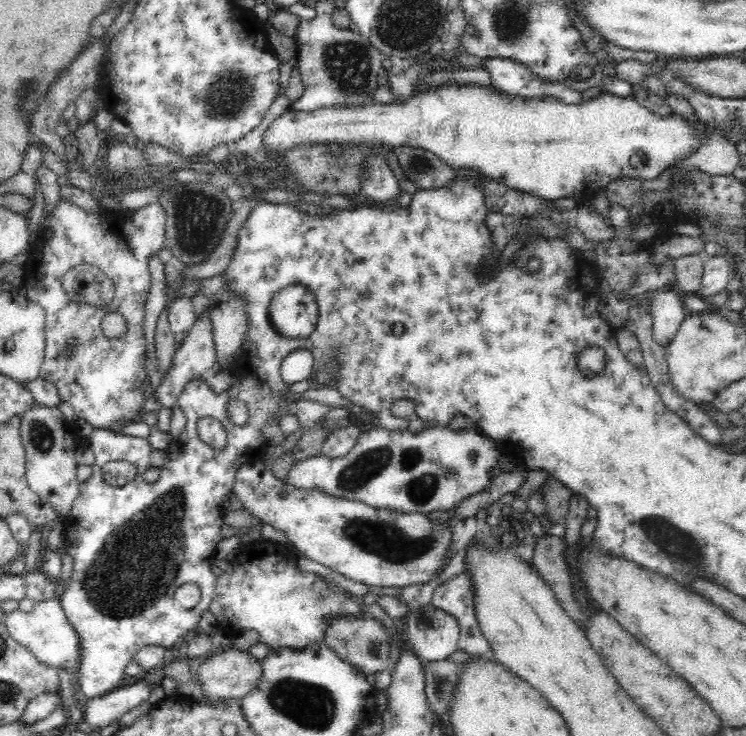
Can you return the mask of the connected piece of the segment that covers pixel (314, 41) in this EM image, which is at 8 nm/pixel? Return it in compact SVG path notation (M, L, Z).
M328 1L320 2L317 15L310 22L303 21L299 26L295 36L297 66L302 74L302 83L304 84L304 94L291 102L290 110L294 112L316 112L318 110L328 110L328 108L364 108L372 105L372 94L379 88L378 74L383 68L386 68L386 59L382 53L371 45L362 35L353 27L340 29L330 21L335 5Z

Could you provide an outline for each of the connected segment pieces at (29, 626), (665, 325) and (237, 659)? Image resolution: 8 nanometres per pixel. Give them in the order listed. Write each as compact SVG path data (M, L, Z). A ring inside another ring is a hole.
M45 599L35 602L30 613L23 613L19 607L10 611L5 621L5 626L14 640L22 646L28 647L36 658L46 665L53 666L55 669L64 666L69 674L76 676L78 662L80 662L80 645L75 631L68 623L66 614L61 602L55 599Z
M670 290L648 291L645 296L651 308L653 339L664 348L674 338L687 314L683 298Z
M229 647L216 651L213 657L202 663L195 677L202 685L204 696L228 702L230 699L240 700L244 696L250 696L250 692L254 692L262 684L261 676L261 661L250 656L248 651L240 651Z

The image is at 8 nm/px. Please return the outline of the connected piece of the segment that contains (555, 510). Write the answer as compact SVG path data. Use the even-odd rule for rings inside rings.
M550 476L541 487L546 503L545 518L550 523L561 523L568 514L570 506L571 490L559 480Z

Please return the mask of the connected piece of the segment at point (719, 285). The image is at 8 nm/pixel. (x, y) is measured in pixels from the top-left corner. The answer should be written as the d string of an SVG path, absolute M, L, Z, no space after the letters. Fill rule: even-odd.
M714 255L703 262L701 287L694 293L700 298L722 292L730 282L730 260L726 255Z

